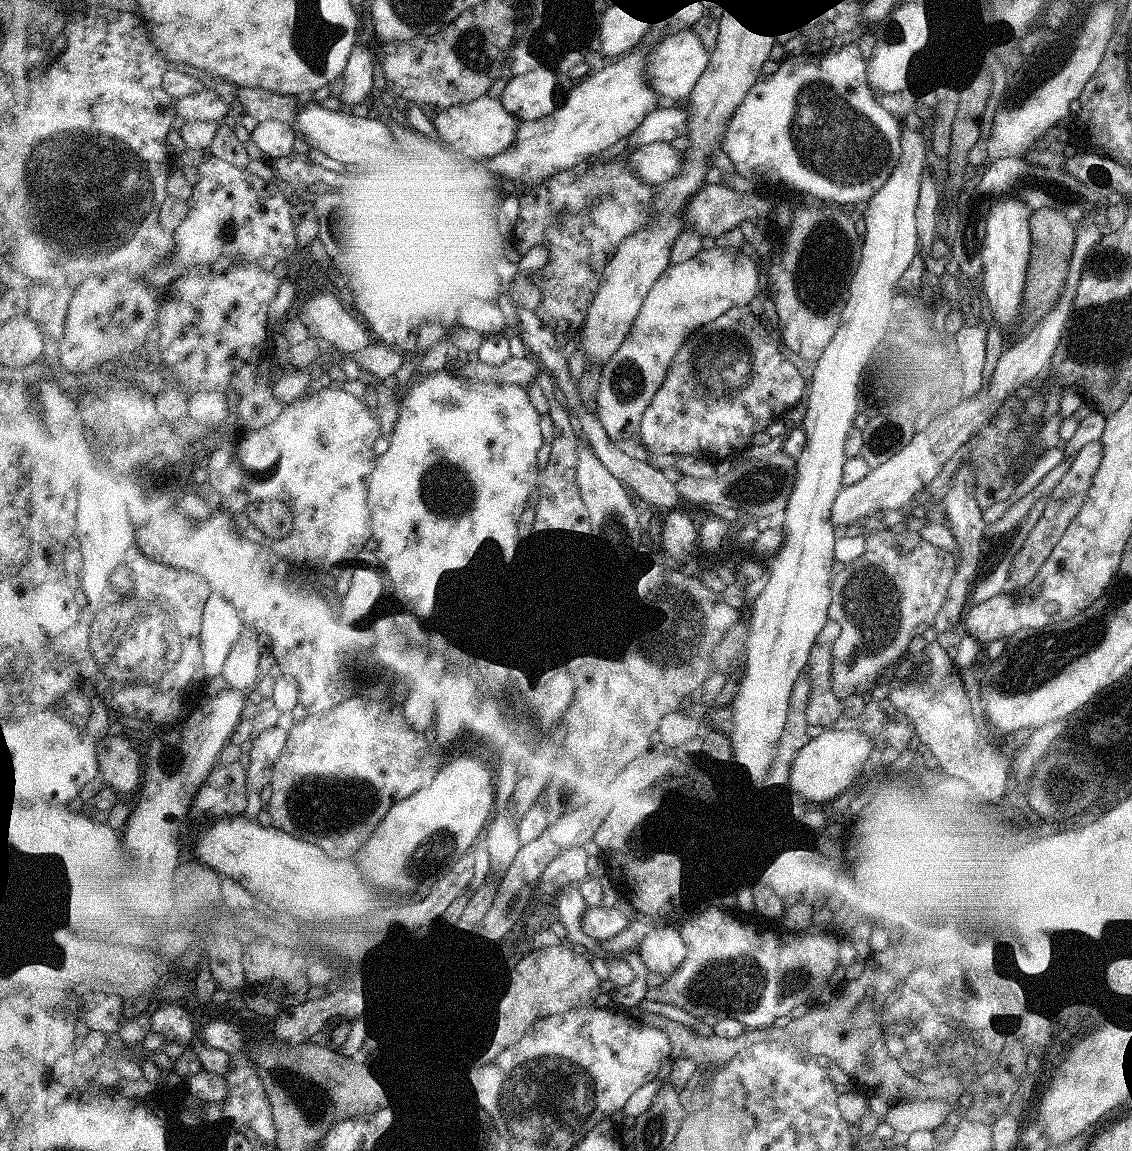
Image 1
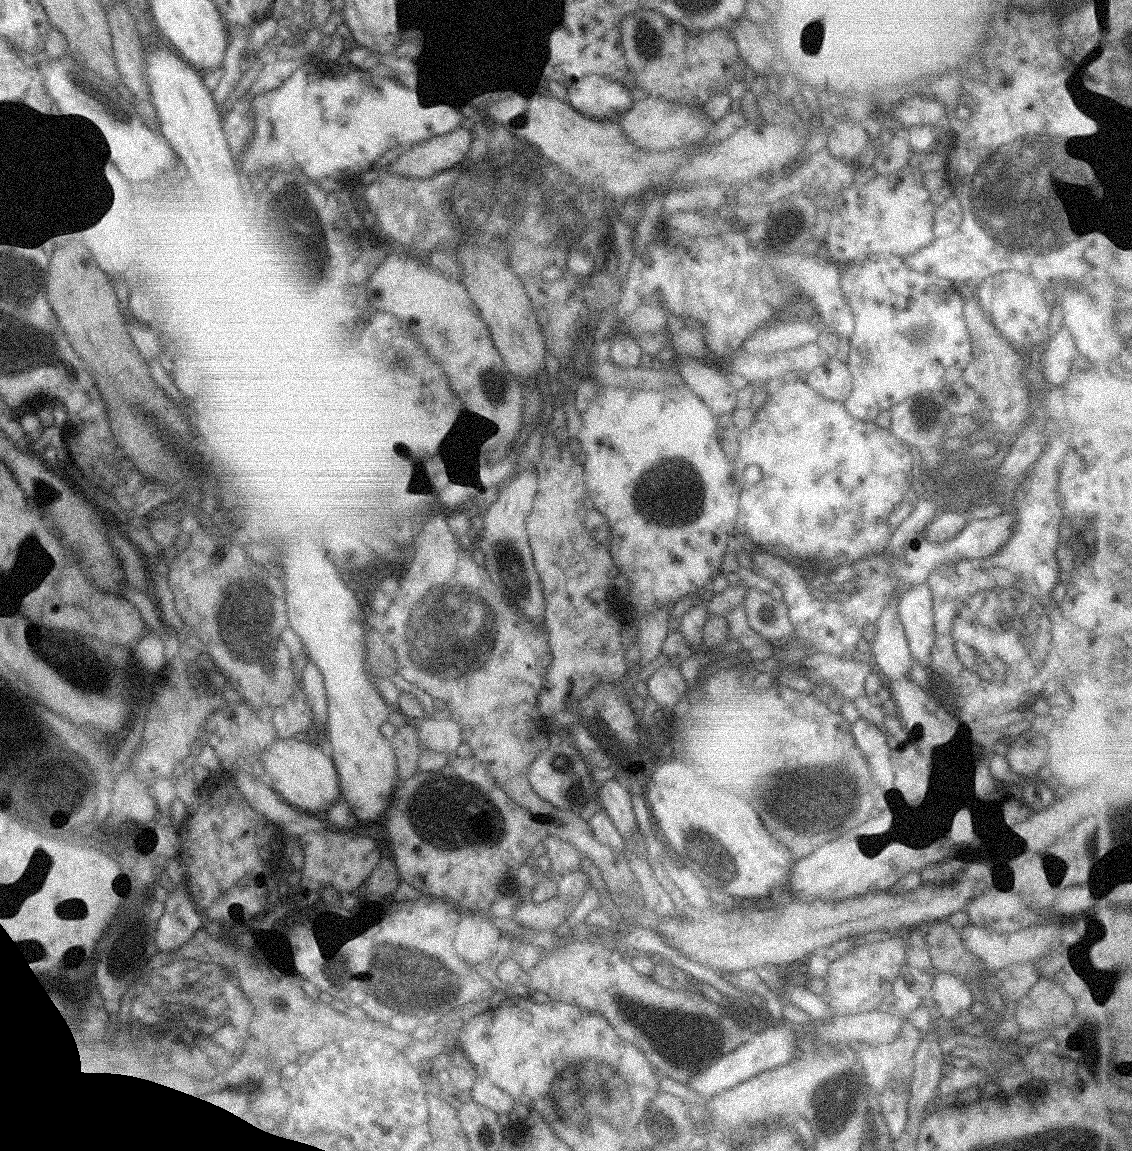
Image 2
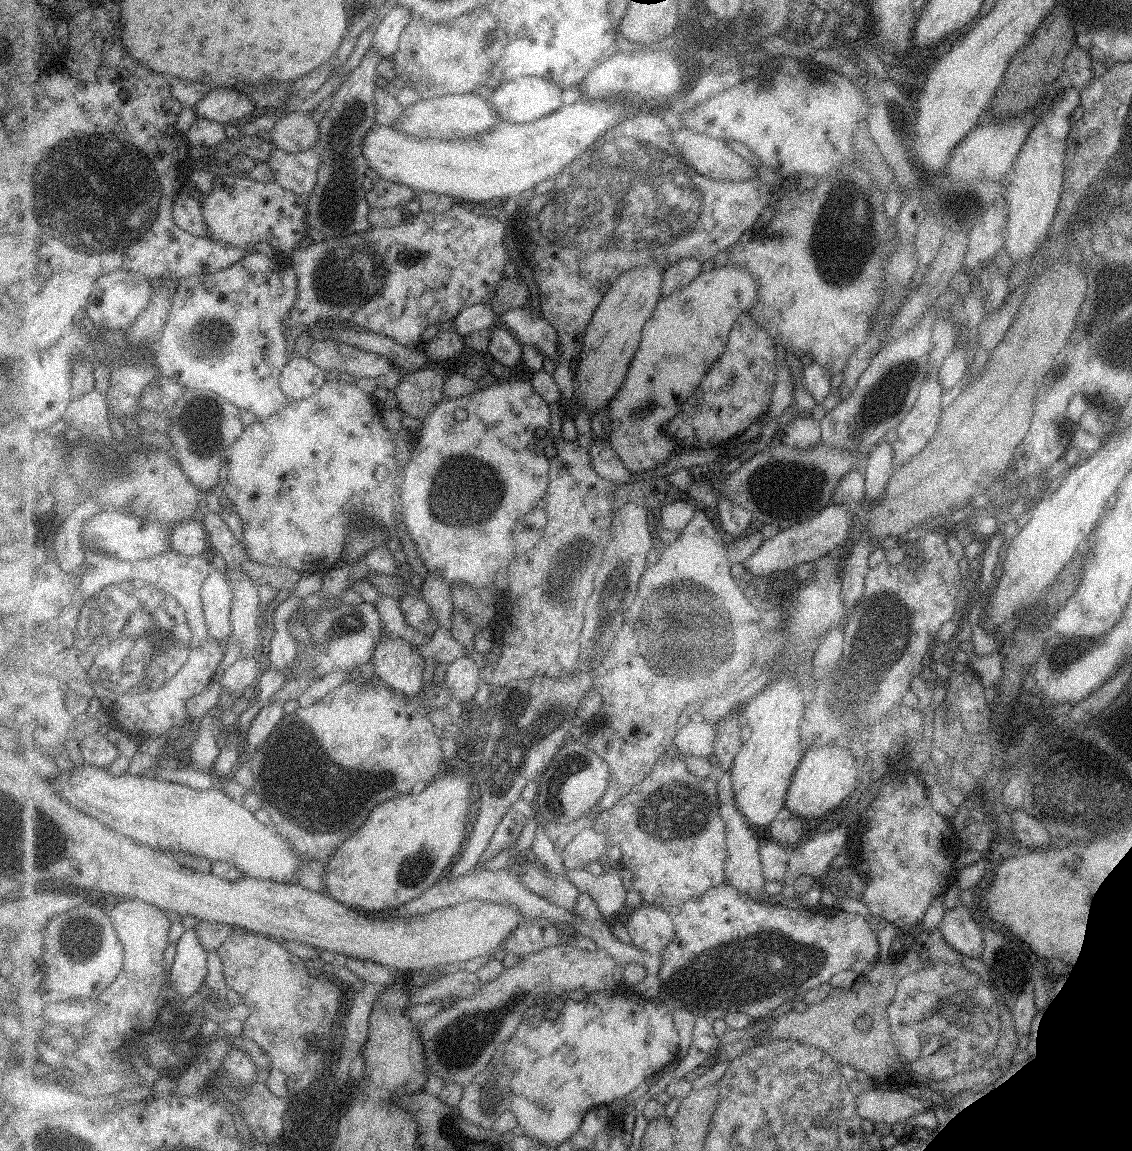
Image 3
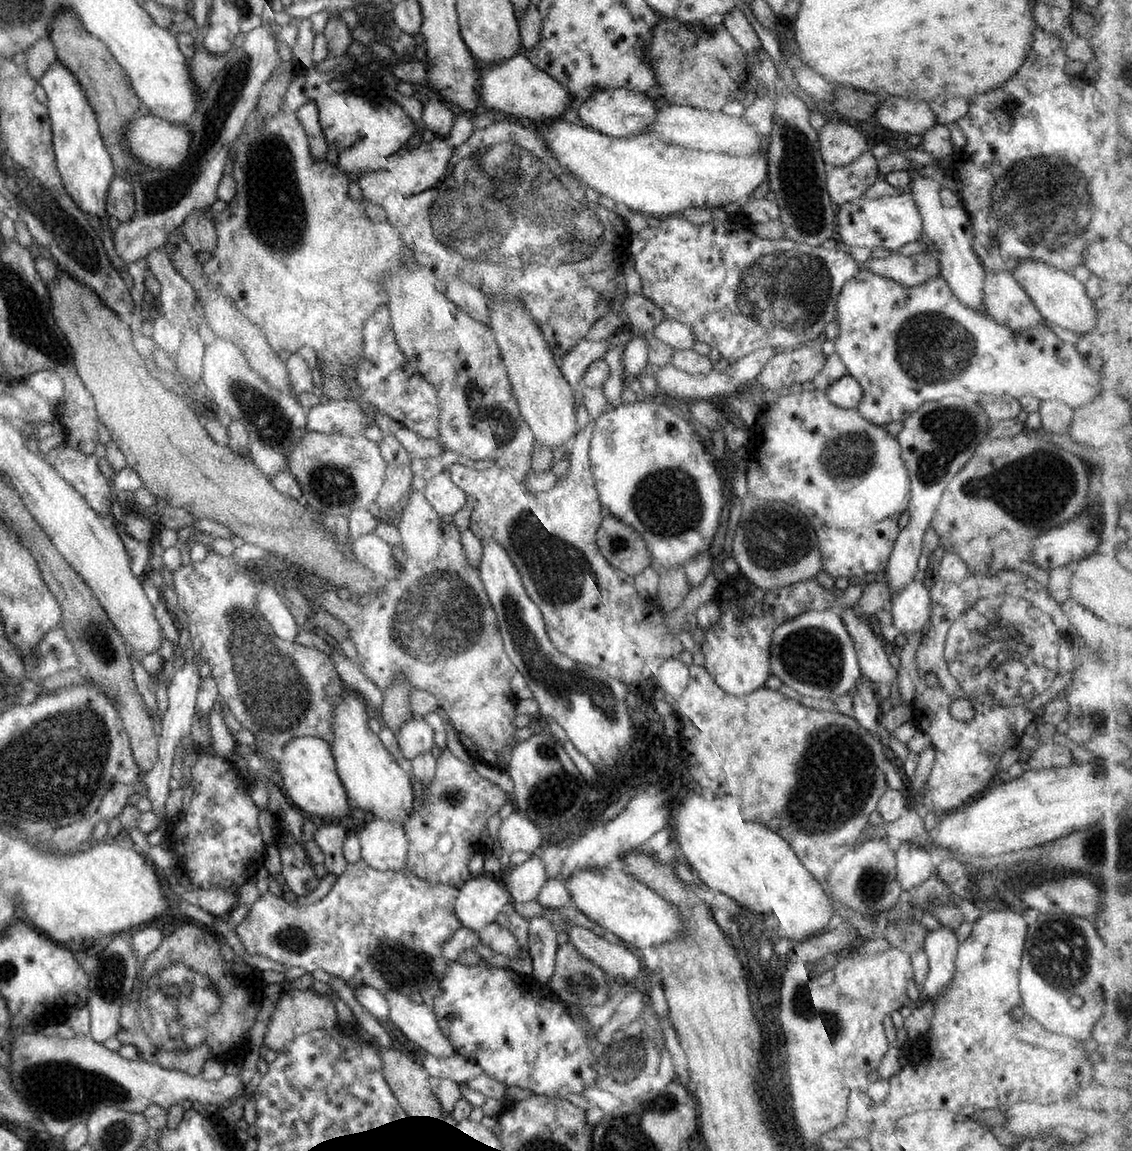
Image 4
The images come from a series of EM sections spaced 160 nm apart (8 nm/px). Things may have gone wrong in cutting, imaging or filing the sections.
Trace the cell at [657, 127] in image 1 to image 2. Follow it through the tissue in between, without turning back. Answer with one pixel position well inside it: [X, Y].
[325, 121]

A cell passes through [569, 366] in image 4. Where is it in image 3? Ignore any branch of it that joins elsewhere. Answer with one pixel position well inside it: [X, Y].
[537, 331]

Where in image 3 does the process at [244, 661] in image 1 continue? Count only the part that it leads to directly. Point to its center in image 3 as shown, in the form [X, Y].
[246, 610]

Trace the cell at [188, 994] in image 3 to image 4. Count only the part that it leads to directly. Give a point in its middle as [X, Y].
[940, 946]

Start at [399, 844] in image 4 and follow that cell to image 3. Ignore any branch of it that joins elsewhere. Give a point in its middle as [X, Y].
[745, 871]

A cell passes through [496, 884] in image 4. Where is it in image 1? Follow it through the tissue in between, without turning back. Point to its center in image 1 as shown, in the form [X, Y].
[663, 951]

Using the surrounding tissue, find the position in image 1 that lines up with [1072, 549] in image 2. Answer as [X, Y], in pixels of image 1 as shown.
[67, 553]

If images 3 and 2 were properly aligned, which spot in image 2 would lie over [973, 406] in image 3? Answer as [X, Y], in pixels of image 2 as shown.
[158, 406]

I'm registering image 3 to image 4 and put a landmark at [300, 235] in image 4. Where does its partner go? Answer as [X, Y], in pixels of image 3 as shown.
[823, 249]

